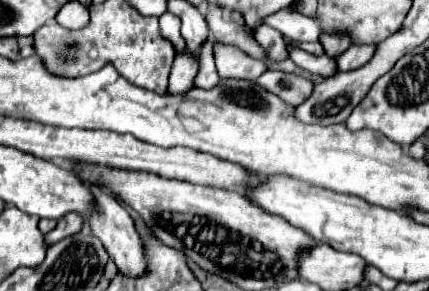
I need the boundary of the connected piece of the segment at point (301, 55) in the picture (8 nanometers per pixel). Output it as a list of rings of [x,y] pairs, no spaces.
[[[286,44],[286,48],[288,48],[288,58],[296,66],[300,66],[300,68],[312,72],[312,74],[320,74],[320,76],[328,78],[328,76],[332,76],[336,72],[334,60],[328,58],[326,54],[324,56],[314,56],[314,54],[310,54],[310,52],[306,52],[306,50],[298,48],[298,46],[292,46],[292,44]]]

